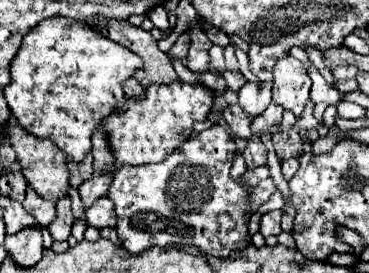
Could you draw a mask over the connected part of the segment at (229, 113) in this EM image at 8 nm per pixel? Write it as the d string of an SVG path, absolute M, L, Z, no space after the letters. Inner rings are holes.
M229 105L223 111L223 117L229 123L229 129L231 129L233 135L239 135L243 139L249 139L253 135L251 133L251 121L253 121L253 117L249 117L249 113L241 111L237 105Z

